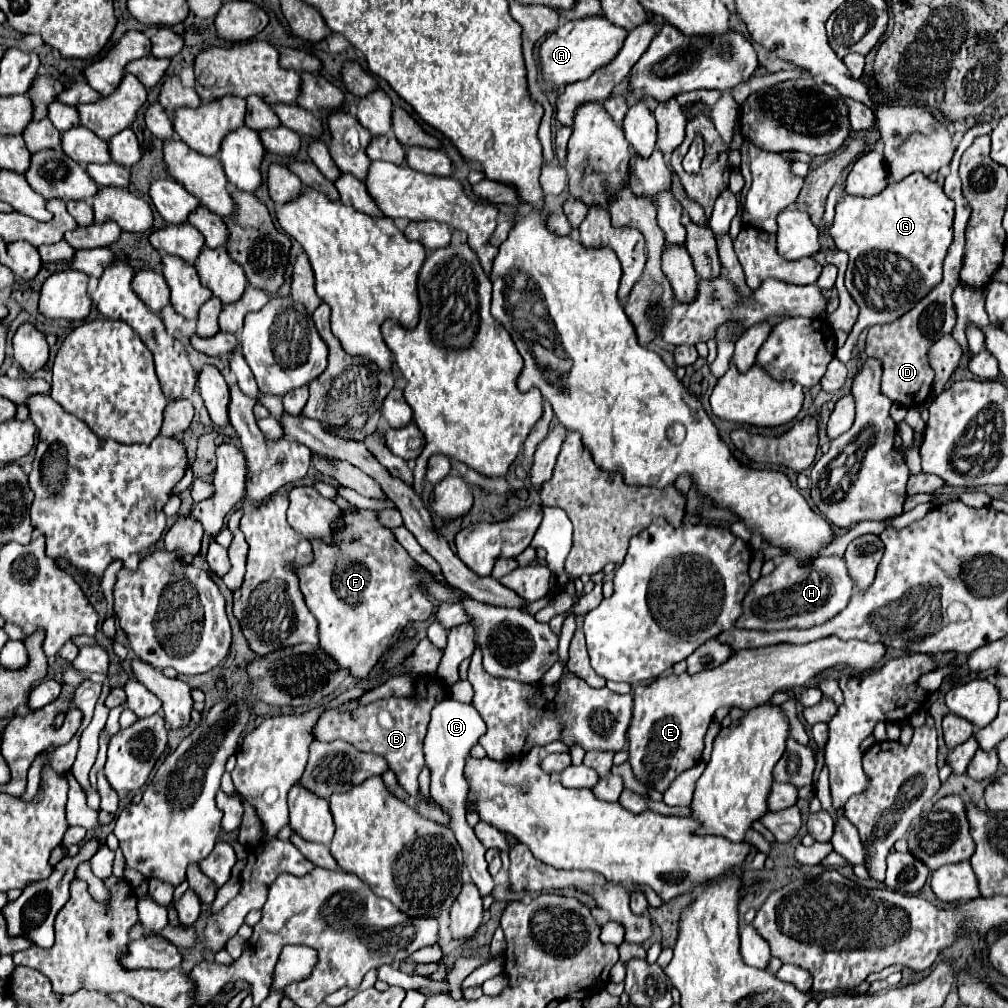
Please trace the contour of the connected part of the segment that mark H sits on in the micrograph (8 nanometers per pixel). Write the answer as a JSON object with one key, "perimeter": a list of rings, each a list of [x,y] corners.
{"perimeter":[[[818,556],[810,568],[802,568],[796,558],[780,558],[774,572],[760,576],[742,600],[742,616],[736,628],[746,630],[784,630],[784,628],[812,628],[832,620],[840,614],[850,596],[854,582],[846,572],[846,562],[840,556]]]}

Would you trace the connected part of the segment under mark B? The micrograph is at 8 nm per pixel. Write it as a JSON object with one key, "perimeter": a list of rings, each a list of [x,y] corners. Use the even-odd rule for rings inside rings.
{"perimeter":[[[426,676],[426,678],[416,678],[416,692],[418,694],[414,698],[386,698],[366,706],[342,704],[336,710],[326,710],[320,714],[312,734],[322,742],[332,742],[340,738],[352,744],[354,748],[358,748],[360,752],[378,754],[384,760],[388,760],[388,768],[396,774],[398,784],[410,794],[414,802],[414,810],[422,818],[430,818],[434,822],[450,826],[450,818],[446,816],[446,812],[442,812],[442,808],[438,808],[434,800],[426,800],[418,790],[418,774],[424,768],[422,744],[430,720],[430,710],[438,700],[448,696],[448,688],[442,684],[438,676]]]}

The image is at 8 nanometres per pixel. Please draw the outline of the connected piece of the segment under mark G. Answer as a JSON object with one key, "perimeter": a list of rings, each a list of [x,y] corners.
{"perimeter":[[[910,174],[902,182],[888,184],[878,196],[860,198],[860,196],[844,196],[842,202],[836,204],[834,224],[830,228],[830,236],[836,242],[838,250],[848,252],[850,262],[846,270],[846,288],[854,302],[860,308],[858,322],[850,332],[850,340],[856,340],[864,328],[876,324],[888,324],[904,316],[918,300],[922,300],[938,280],[942,280],[942,260],[954,240],[952,234],[954,220],[954,202],[944,194],[942,186],[932,182],[924,174]]]}

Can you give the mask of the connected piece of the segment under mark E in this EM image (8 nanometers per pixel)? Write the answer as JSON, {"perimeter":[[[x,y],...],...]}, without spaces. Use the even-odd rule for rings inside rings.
{"perimeter":[[[826,636],[808,644],[774,644],[766,648],[750,648],[750,650],[738,650],[734,652],[724,664],[712,670],[702,670],[694,676],[690,674],[670,674],[664,678],[656,678],[650,684],[636,686],[633,693],[633,712],[630,726],[628,726],[628,762],[632,766],[632,772],[638,782],[642,782],[648,788],[654,788],[658,792],[666,792],[668,786],[674,782],[678,774],[684,770],[690,770],[698,764],[702,748],[704,748],[704,734],[706,728],[714,716],[714,712],[722,706],[736,706],[742,710],[754,708],[766,700],[776,690],[782,688],[802,688],[814,682],[816,676],[830,668],[846,668],[852,672],[866,672],[874,668],[886,654],[886,646],[882,642],[858,642],[858,640],[840,640],[836,636]]]}

